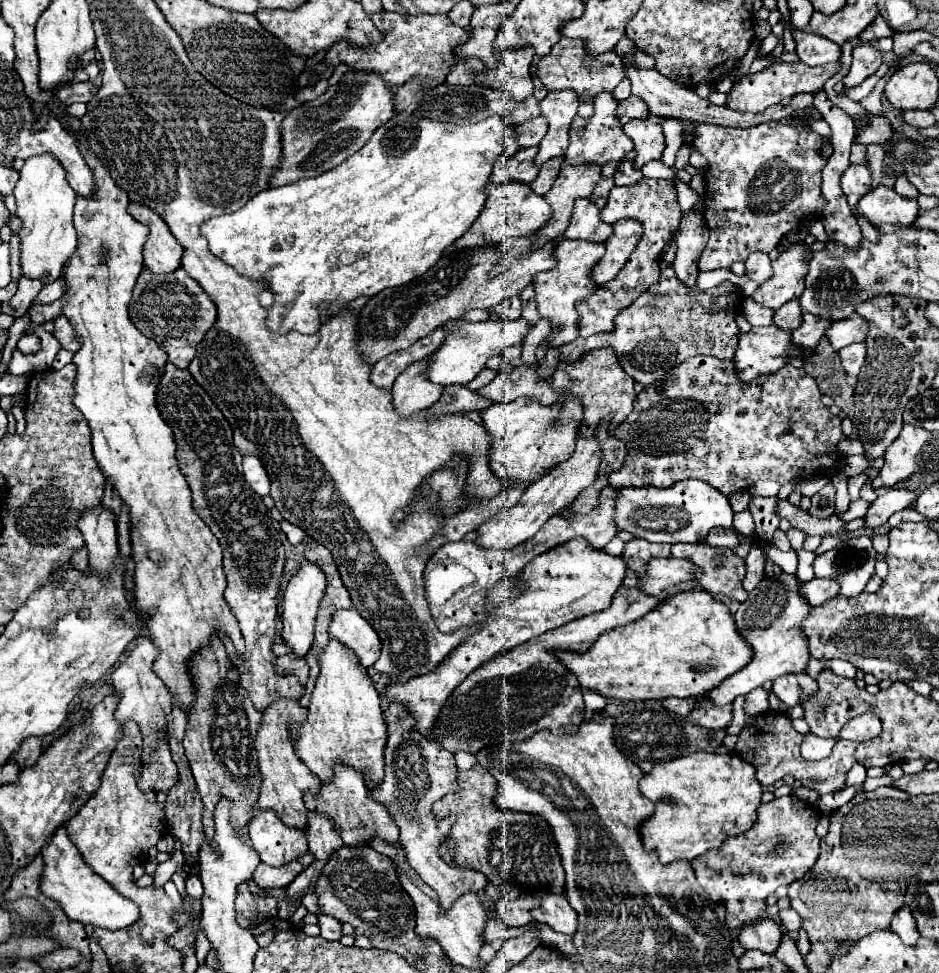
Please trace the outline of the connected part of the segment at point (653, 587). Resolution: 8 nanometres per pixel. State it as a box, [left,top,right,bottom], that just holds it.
[638,557,694,595]

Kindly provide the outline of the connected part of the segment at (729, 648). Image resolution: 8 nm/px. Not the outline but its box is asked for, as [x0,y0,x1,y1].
[554,591,750,701]

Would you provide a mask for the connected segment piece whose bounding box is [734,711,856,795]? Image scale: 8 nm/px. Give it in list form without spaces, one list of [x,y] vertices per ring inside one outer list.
[[[766,711],[762,715],[756,715],[754,721],[750,721],[742,733],[738,735],[734,753],[742,759],[754,765],[756,769],[756,779],[764,785],[764,787],[772,787],[776,781],[780,781],[784,775],[792,775],[796,781],[800,781],[804,787],[808,789],[816,789],[820,795],[824,793],[832,793],[836,789],[840,789],[844,785],[846,773],[850,771],[850,767],[856,763],[854,759],[854,751],[856,751],[856,743],[854,741],[844,741],[838,739],[830,757],[822,759],[822,761],[808,761],[800,755],[800,743],[802,743],[802,735],[792,727],[792,721],[786,713],[778,711]]]

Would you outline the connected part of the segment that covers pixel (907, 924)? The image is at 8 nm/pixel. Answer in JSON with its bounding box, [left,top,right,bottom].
[890,905,918,945]

